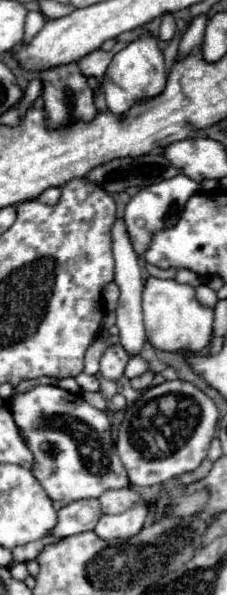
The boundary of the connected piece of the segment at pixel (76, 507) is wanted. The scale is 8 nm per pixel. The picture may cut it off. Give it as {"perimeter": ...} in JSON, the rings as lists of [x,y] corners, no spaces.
{"perimeter":[[[97,499],[73,501],[59,509],[59,521],[51,531],[51,535],[69,537],[83,531],[93,531],[99,517],[101,517],[101,507]]]}

